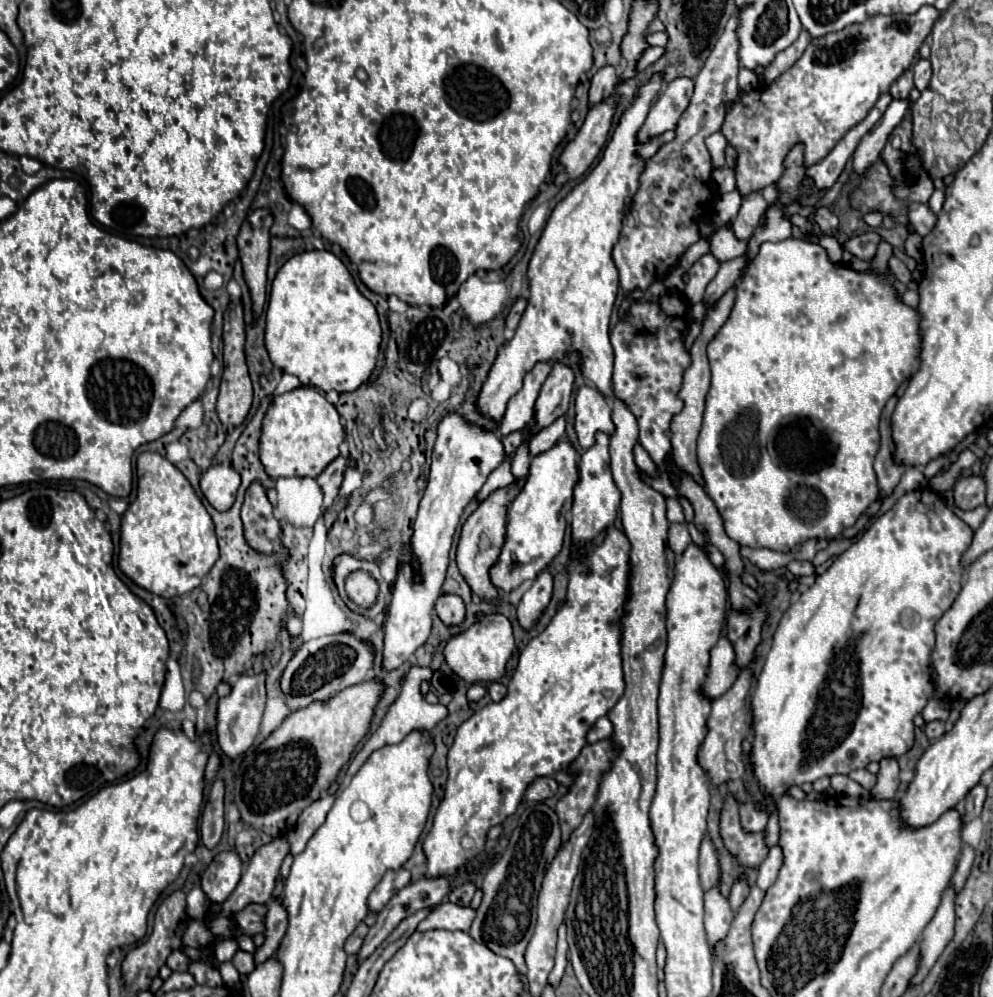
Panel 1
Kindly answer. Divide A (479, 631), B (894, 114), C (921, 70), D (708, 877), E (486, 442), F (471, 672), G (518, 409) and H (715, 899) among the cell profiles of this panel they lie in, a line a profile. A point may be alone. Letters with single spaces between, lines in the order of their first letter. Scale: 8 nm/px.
A F
B
C
D
E
G
H

